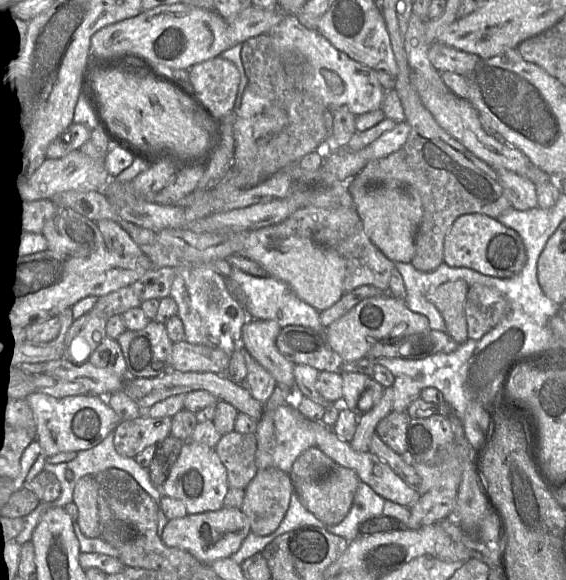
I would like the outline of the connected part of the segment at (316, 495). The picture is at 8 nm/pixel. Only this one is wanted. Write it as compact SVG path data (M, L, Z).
M335 464L321 481L294 483L294 493L319 520L335 525L347 516L360 483L355 471Z

